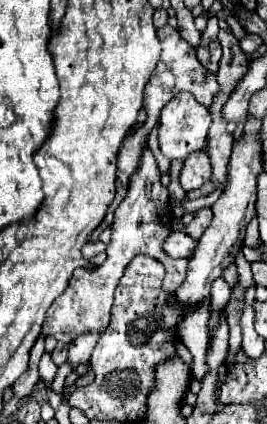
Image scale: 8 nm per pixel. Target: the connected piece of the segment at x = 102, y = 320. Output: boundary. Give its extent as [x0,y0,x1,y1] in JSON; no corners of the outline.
[43,144,189,345]

